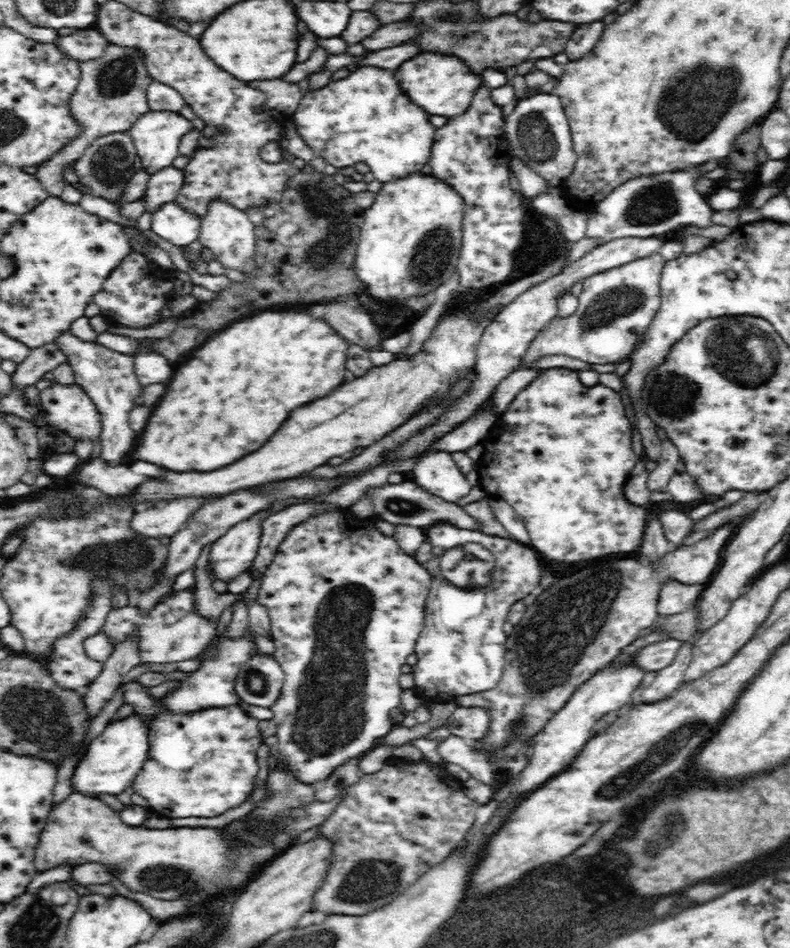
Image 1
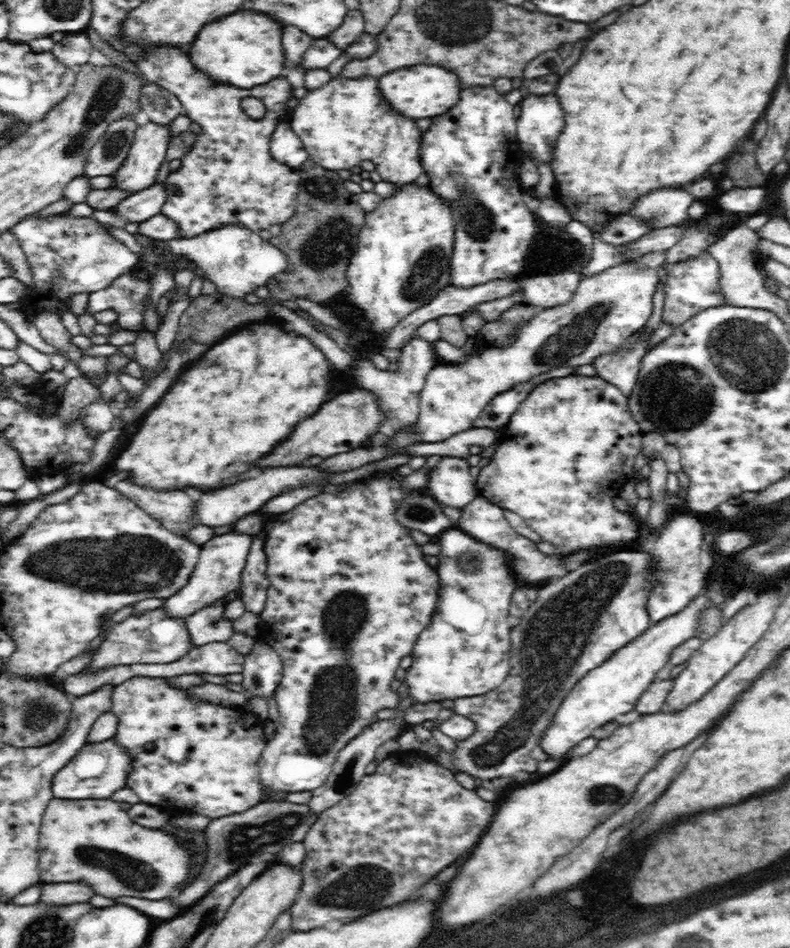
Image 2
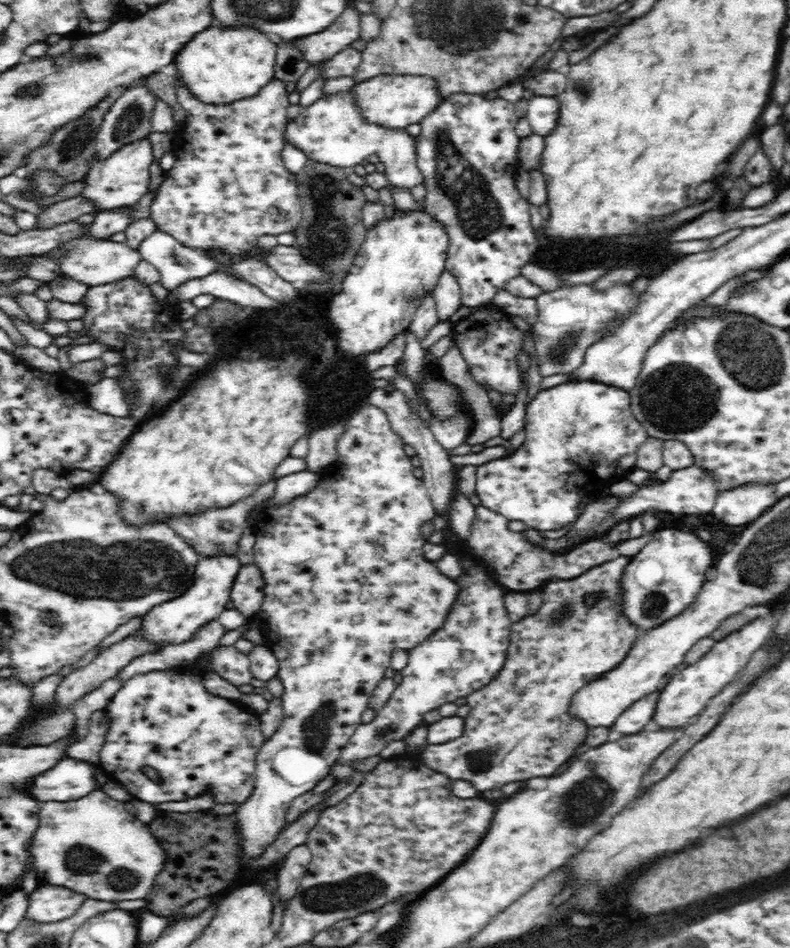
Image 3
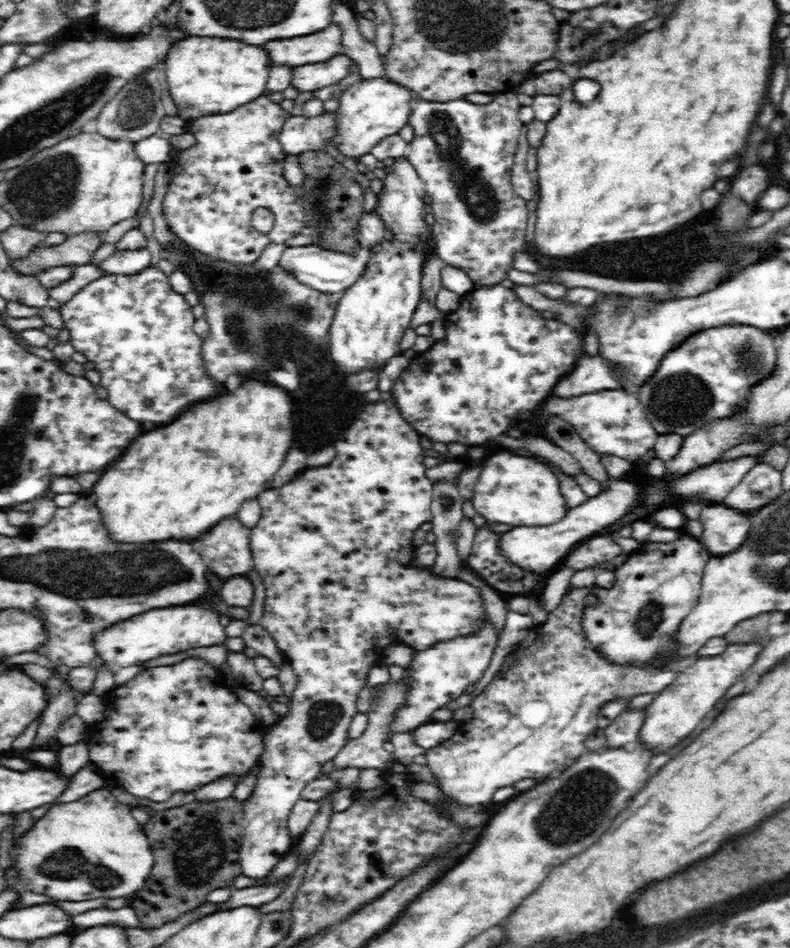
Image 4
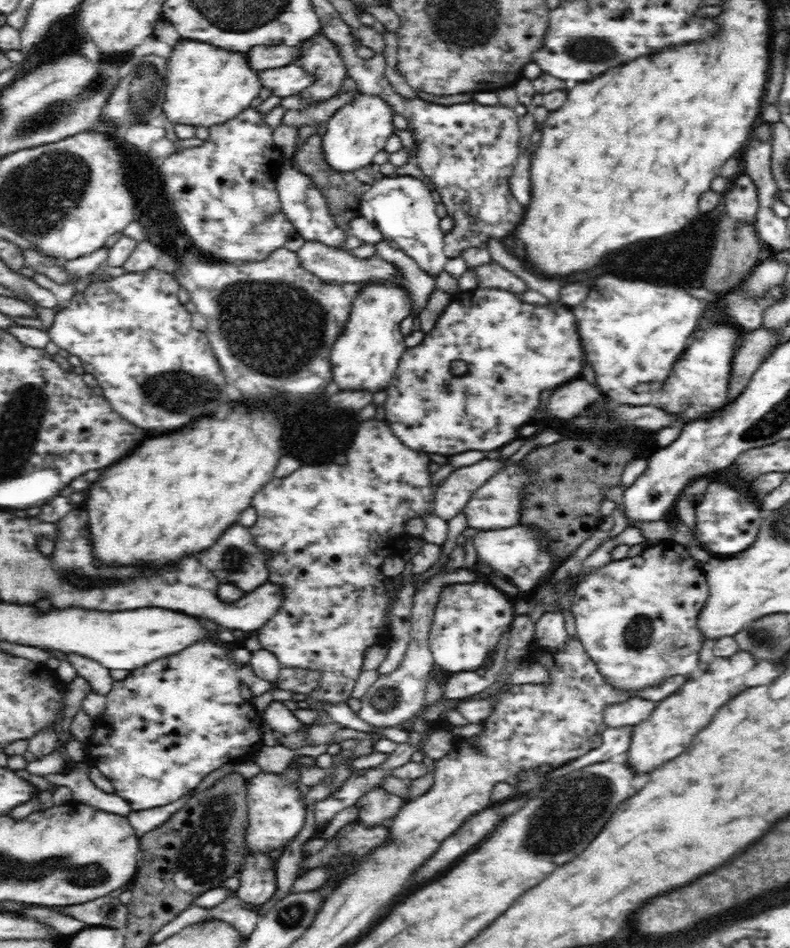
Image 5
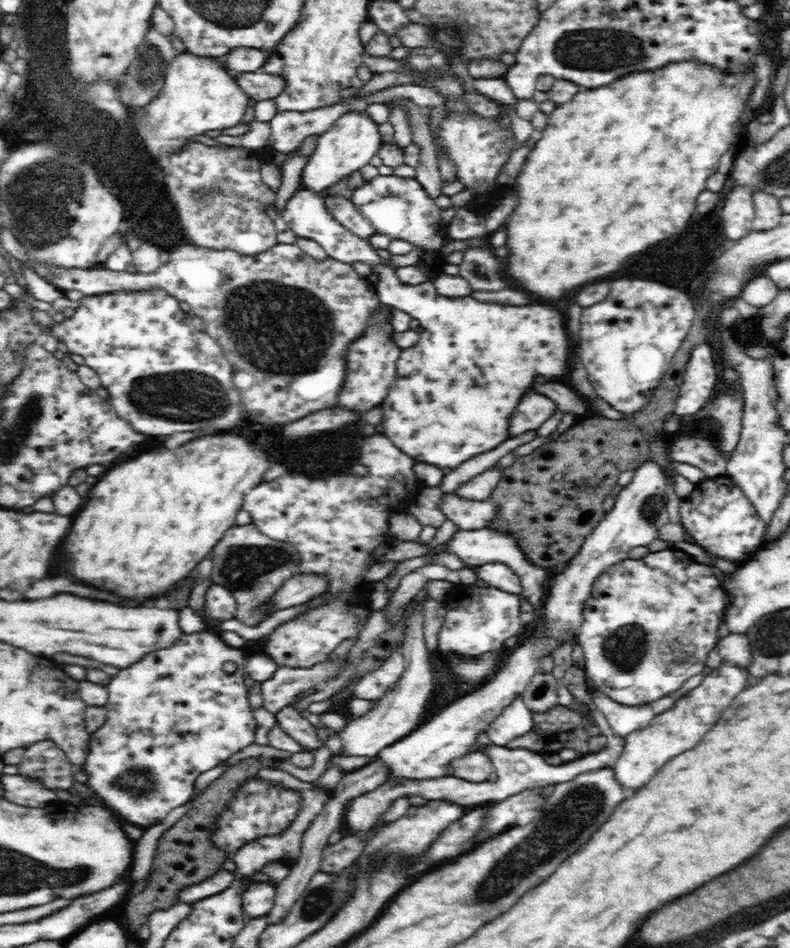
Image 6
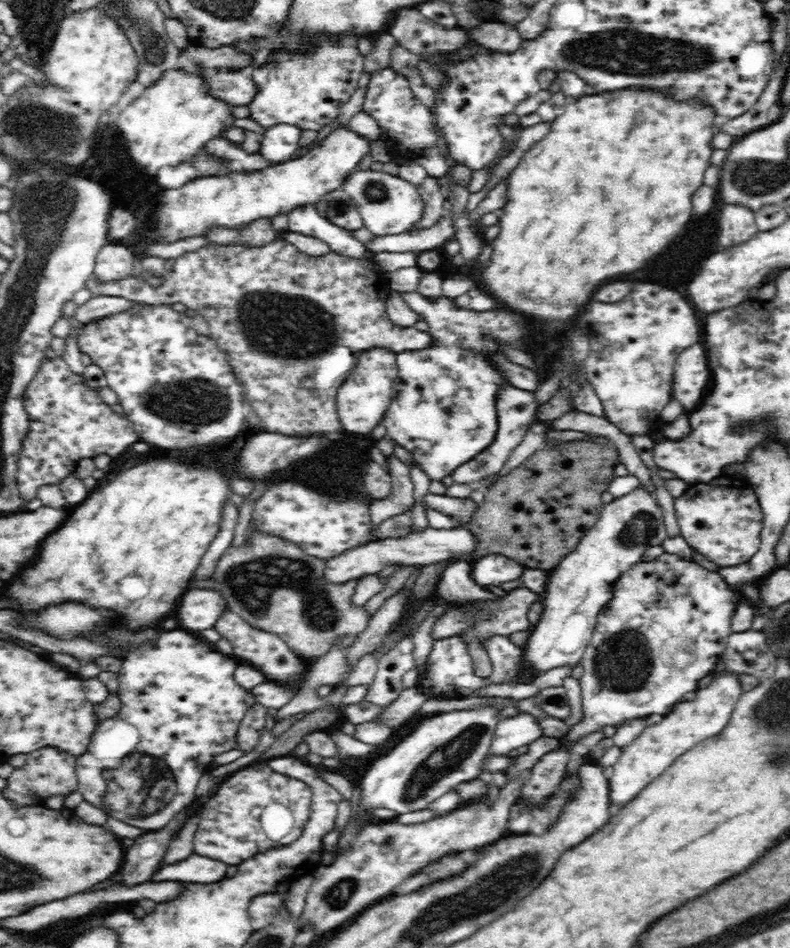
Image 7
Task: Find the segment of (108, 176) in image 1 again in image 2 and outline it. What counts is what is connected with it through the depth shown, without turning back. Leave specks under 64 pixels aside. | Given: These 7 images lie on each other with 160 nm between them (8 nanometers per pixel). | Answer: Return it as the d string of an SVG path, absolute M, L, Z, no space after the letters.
M120 119L109 124L105 135L86 157L84 175L92 179L118 172L128 157L138 126L134 119Z

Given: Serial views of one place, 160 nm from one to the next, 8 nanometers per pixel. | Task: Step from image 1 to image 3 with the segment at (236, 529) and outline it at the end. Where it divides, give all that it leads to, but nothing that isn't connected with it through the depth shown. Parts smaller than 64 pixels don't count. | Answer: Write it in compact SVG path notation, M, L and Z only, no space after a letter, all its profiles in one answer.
M218 552L210 557L201 556L194 570L194 584L178 598L172 598L172 602L162 602L162 605L154 606L150 613L143 617L144 623L142 630L139 630L139 637L156 642L156 646L181 644L194 637L208 620L217 620L226 610L226 604L231 600L234 581L242 566L240 559L227 556L227 553Z

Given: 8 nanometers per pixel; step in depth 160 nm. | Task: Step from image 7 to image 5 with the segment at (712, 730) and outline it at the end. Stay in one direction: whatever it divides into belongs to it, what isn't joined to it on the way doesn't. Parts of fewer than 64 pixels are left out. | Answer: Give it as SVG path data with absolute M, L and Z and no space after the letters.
M738 650L730 658L714 657L707 669L698 678L689 679L676 692L660 700L650 712L650 716L637 724L631 732L630 750L625 759L635 773L650 772L663 765L664 762L682 754L692 738L714 718L720 706L730 700L730 690L744 684L744 674L752 670L756 664L754 656L746 650Z

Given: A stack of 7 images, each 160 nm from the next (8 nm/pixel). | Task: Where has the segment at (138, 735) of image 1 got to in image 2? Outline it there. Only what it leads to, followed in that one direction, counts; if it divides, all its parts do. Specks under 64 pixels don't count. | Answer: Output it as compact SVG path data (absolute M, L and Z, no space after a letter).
M114 736L102 742L87 742L72 761L55 774L51 792L62 799L110 799L115 792L127 787L130 763L130 754L114 741Z

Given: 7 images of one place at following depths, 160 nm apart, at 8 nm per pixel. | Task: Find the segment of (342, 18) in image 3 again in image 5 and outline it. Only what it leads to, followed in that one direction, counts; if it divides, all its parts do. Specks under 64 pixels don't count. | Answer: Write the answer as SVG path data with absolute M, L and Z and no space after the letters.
M301 44L299 46L253 46L252 50L248 52L248 62L250 62L250 68L255 71L280 68L296 64L300 51Z

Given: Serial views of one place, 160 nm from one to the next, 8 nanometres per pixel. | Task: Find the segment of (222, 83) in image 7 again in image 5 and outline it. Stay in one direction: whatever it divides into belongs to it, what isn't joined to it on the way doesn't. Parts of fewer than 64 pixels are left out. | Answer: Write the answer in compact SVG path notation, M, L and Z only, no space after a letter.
M290 64L280 68L257 71L261 83L274 95L286 98L300 94L306 87L314 83L313 74L305 72L302 66Z

